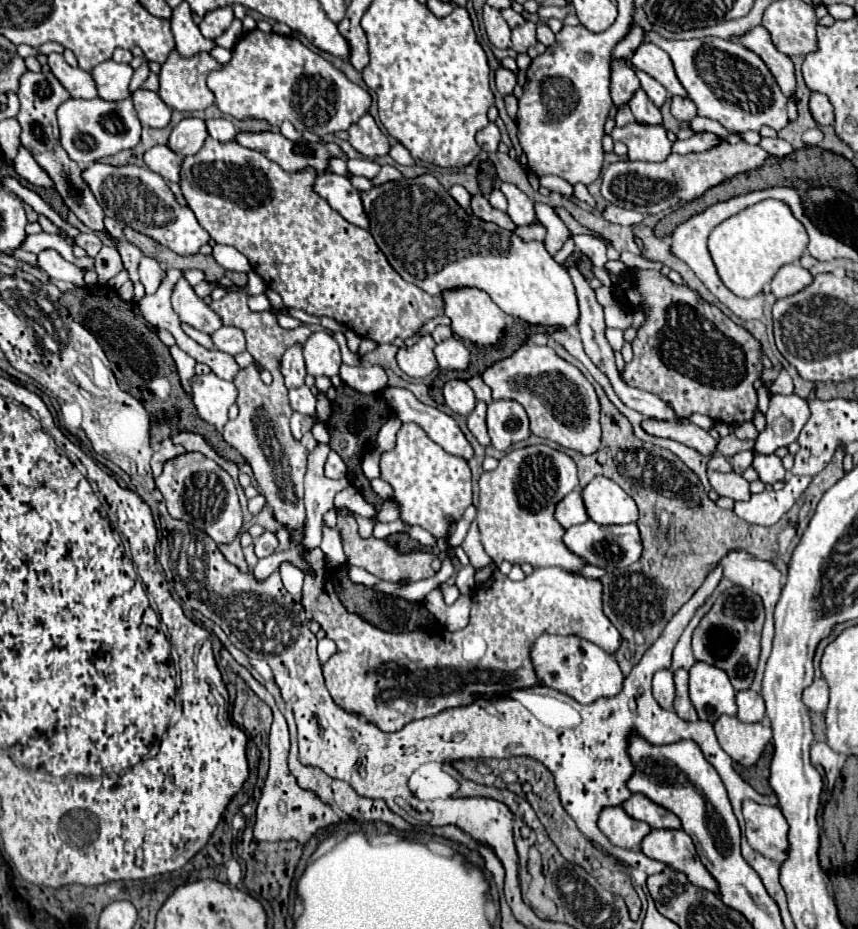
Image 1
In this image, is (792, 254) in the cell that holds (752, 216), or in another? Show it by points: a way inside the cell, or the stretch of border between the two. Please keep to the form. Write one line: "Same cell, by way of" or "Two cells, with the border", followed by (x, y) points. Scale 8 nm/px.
Same cell, by way of (774, 234)

